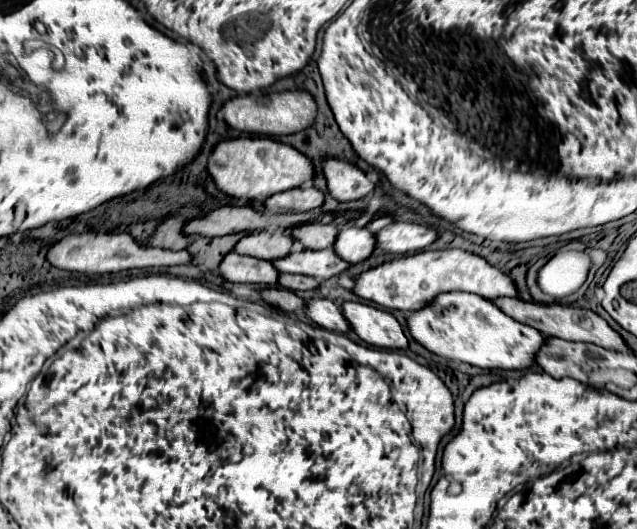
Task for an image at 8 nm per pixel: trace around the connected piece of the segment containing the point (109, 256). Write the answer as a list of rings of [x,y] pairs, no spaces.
[[[76,233],[68,235],[62,241],[54,243],[48,253],[46,261],[52,267],[64,271],[78,271],[78,273],[116,273],[128,269],[142,269],[142,267],[168,267],[168,265],[182,265],[190,261],[190,253],[182,251],[168,251],[156,247],[144,247],[134,241],[128,233]]]

